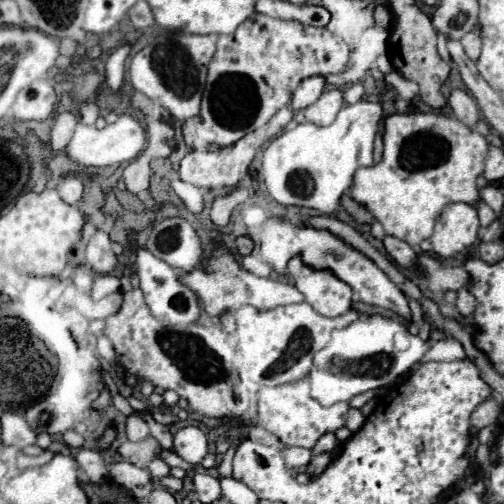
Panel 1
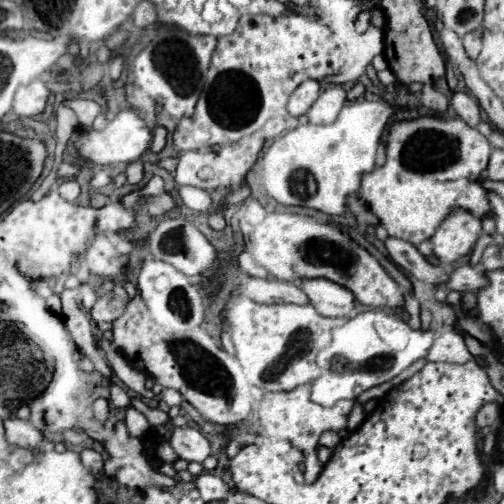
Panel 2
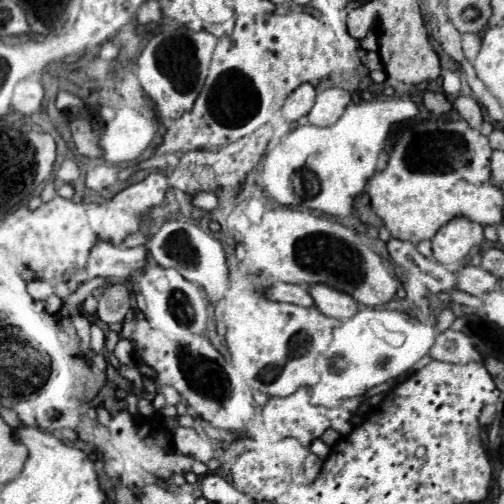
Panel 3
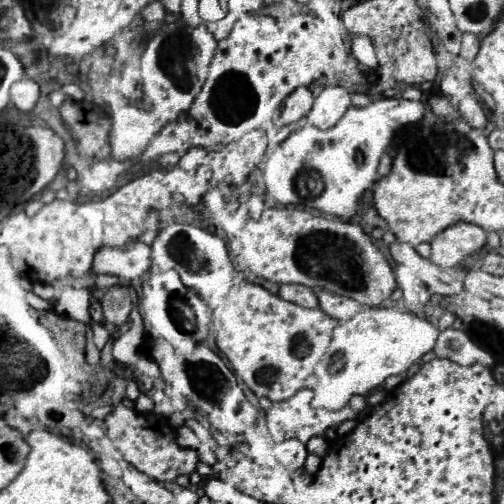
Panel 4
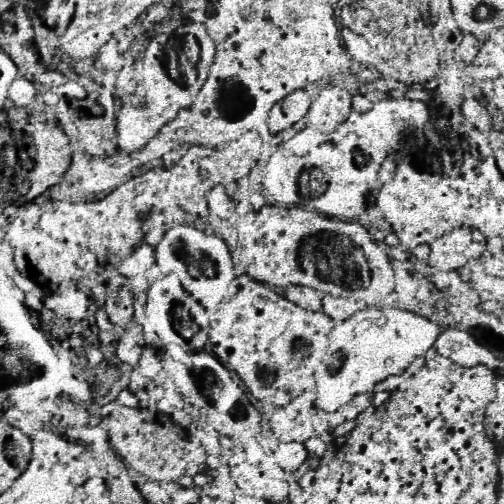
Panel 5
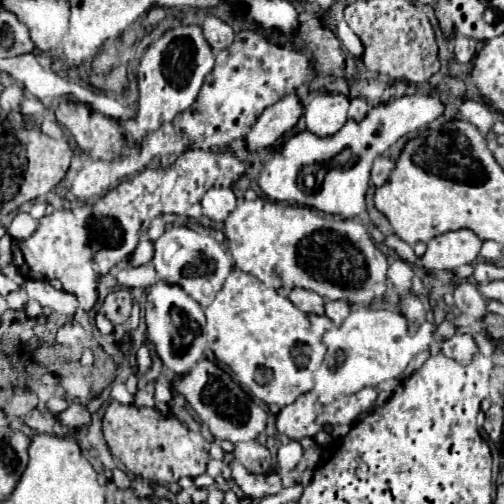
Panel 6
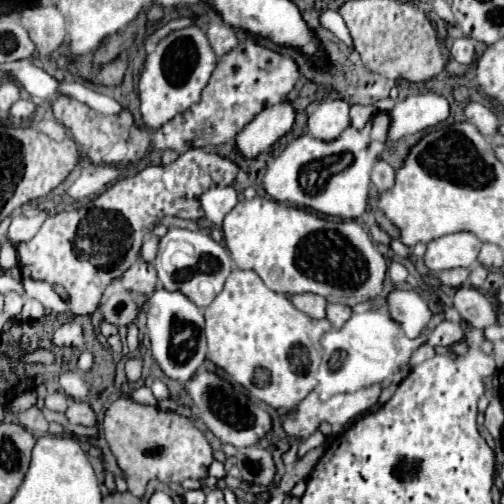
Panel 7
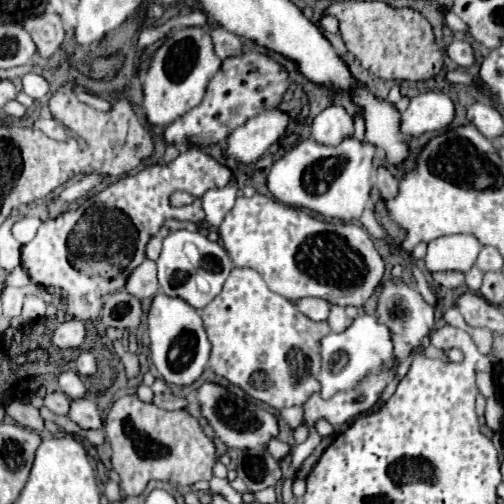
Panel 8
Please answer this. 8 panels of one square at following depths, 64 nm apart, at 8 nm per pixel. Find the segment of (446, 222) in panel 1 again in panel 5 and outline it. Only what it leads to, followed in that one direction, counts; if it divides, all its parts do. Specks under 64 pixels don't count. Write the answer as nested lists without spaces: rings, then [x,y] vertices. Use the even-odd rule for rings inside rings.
[[[456,226],[430,242],[426,264],[436,270],[456,270],[486,248],[486,236],[476,228]]]

